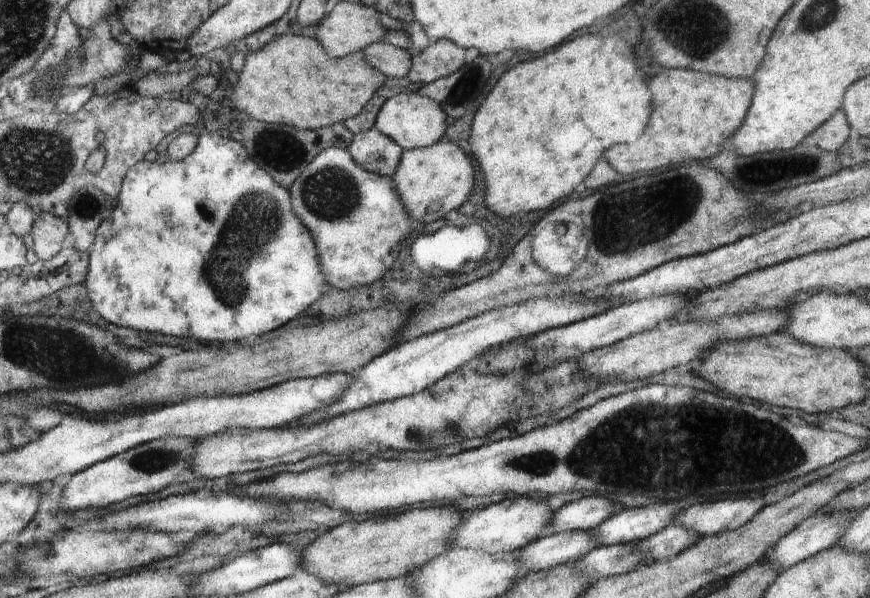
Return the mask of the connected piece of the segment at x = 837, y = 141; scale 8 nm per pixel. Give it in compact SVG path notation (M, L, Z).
M836 110L824 124L818 126L810 135L810 141L820 150L838 151L850 136L850 126L842 110Z

